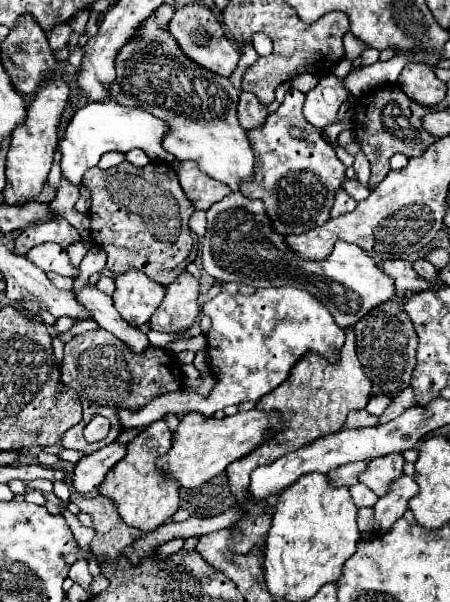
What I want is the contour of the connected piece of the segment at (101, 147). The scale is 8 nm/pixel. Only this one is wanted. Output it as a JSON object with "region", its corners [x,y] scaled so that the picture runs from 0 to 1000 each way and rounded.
{"region":[[[231,166],[231,169],[196,169],[178,176],[160,196],[147,206],[142,229],[129,236],[133,256],[138,256],[138,292],[169,312],[182,309],[182,292],[196,279],[213,276],[222,259],[236,252],[284,252],[293,246],[316,246],[329,252],[338,266],[364,266],[382,269],[387,259],[373,256],[360,243],[356,233],[369,223],[369,206],[342,193],[333,193],[324,183],[307,179],[271,179],[258,169]]]}

